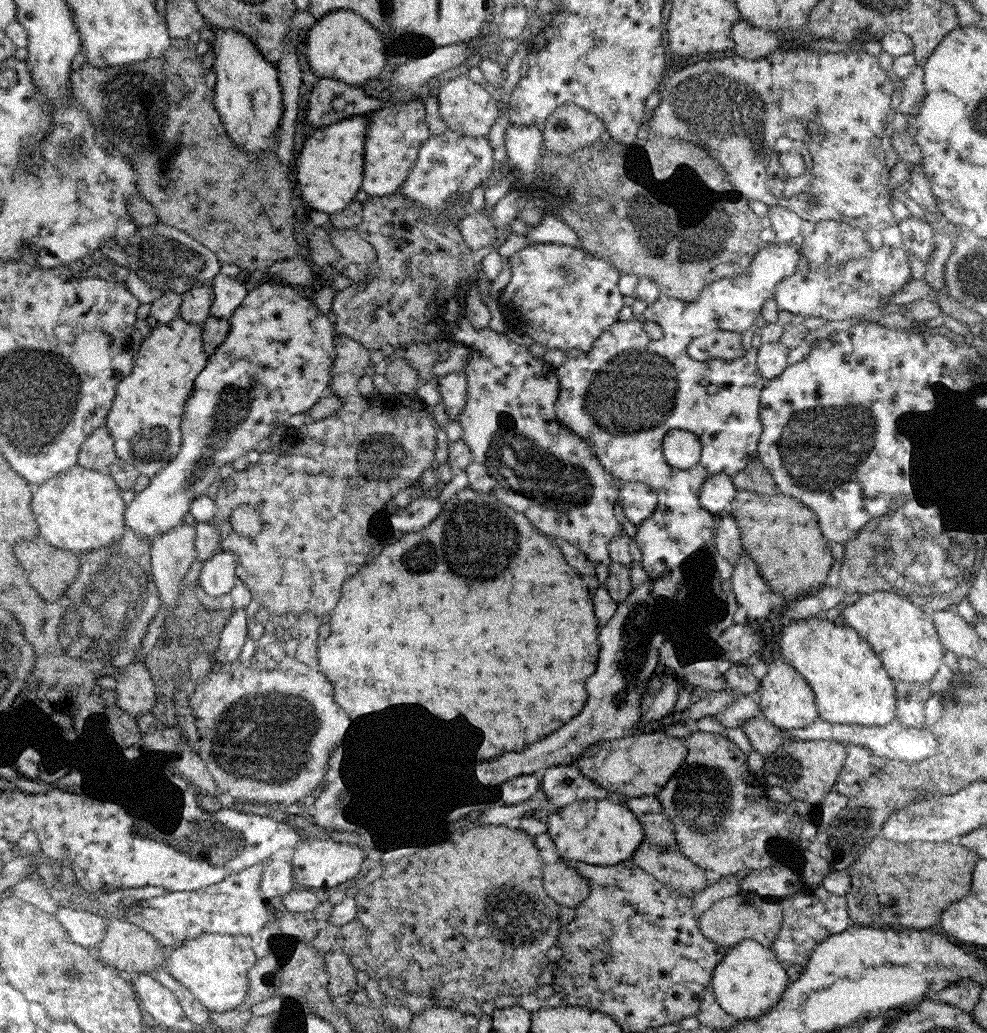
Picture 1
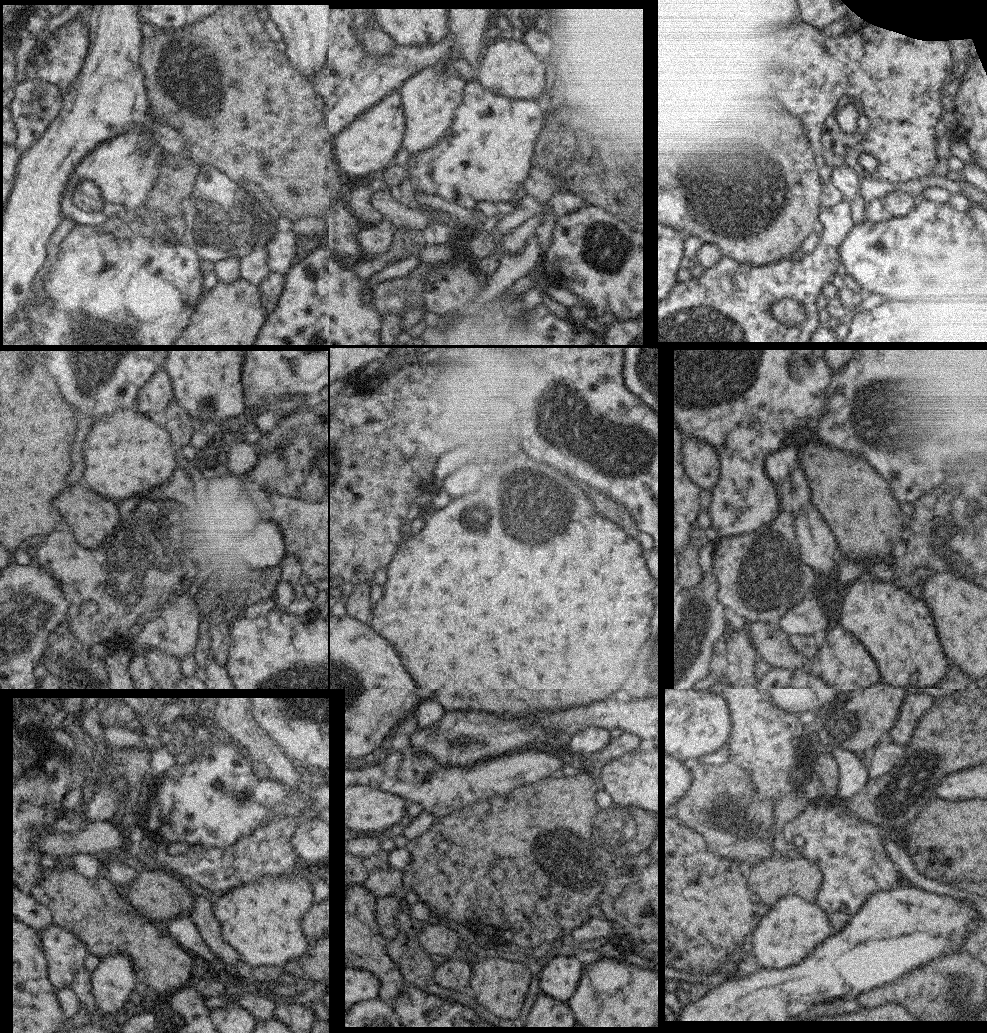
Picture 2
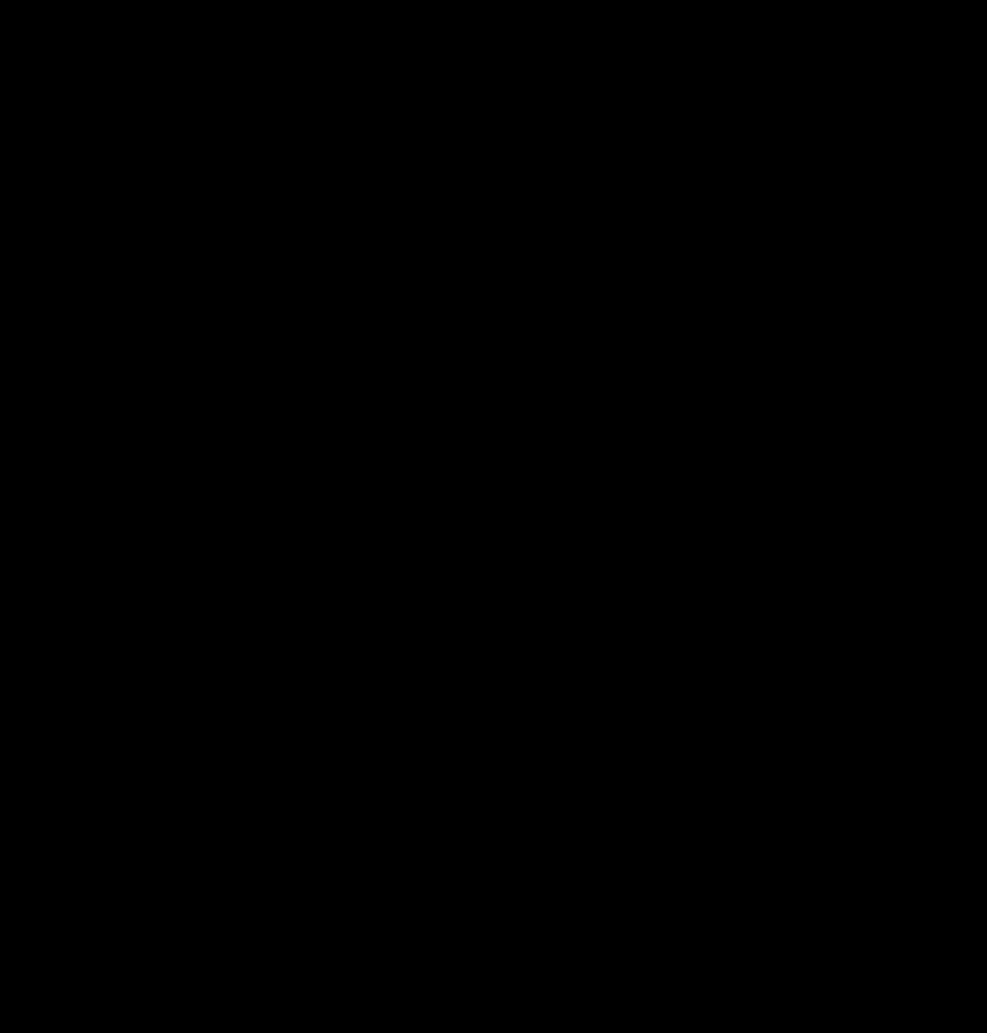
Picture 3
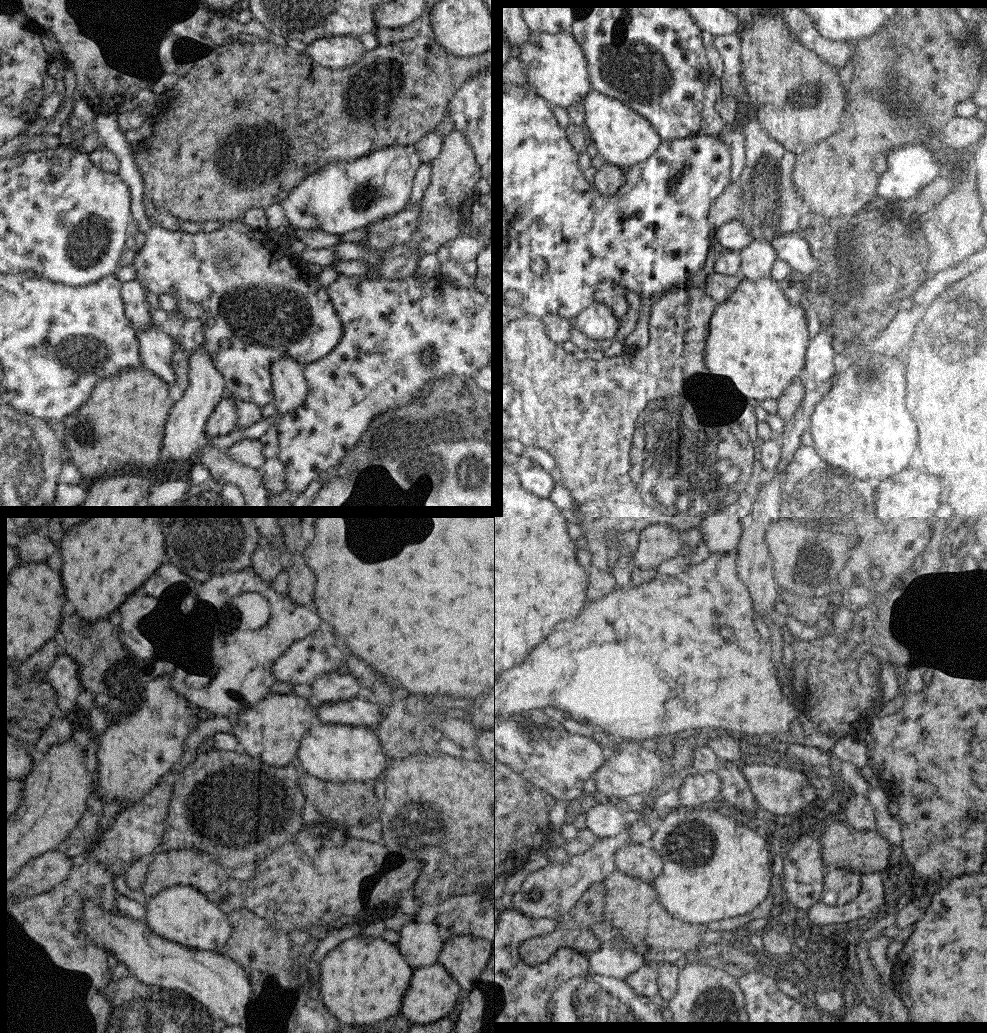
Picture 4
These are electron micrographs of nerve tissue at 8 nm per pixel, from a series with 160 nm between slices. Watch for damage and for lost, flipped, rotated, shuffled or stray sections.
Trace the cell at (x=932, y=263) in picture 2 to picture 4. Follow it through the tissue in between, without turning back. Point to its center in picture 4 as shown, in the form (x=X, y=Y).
(x=50, y=214)

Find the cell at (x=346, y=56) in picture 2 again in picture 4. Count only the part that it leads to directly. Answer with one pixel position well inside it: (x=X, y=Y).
(x=647, y=54)

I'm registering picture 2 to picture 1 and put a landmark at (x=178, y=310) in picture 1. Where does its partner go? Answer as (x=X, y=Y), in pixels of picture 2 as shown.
(x=237, y=266)

